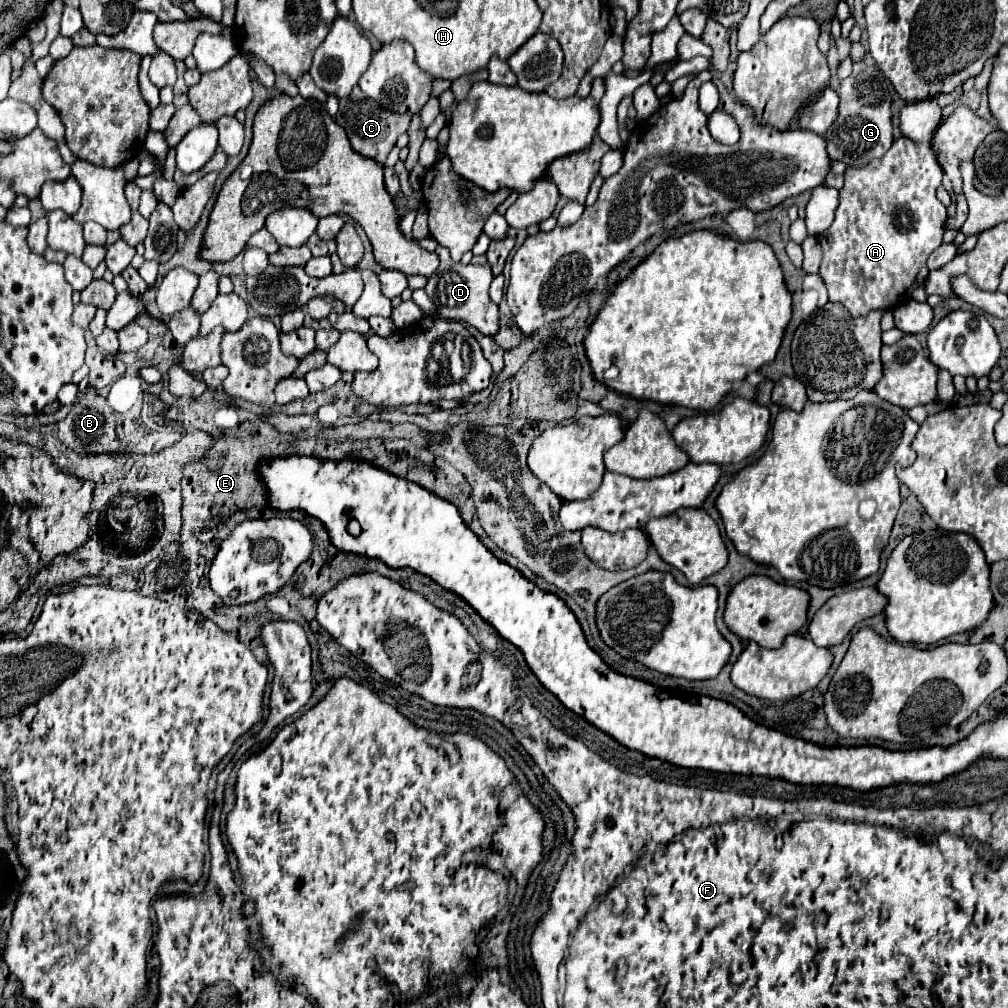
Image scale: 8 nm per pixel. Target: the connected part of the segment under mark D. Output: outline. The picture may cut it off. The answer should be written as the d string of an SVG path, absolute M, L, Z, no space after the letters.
M436 247L436 253L440 257L438 269L428 277L426 293L436 305L436 313L444 319L454 319L454 321L464 321L468 325L478 327L484 335L496 335L498 331L498 305L490 301L488 297L488 287L492 281L492 271L490 265L462 265L454 263L450 259L450 253L446 247Z

